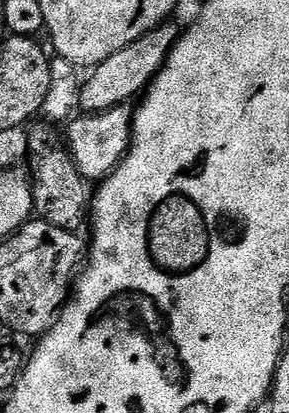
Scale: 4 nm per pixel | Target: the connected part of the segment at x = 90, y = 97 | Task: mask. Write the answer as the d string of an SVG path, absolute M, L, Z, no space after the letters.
M163 24L140 36L132 44L128 44L120 52L108 56L99 66L89 71L90 79L81 83L78 91L78 106L88 114L102 114L105 110L114 110L117 106L127 105L131 100L137 99L145 91L157 74L170 50L180 37L179 27Z

